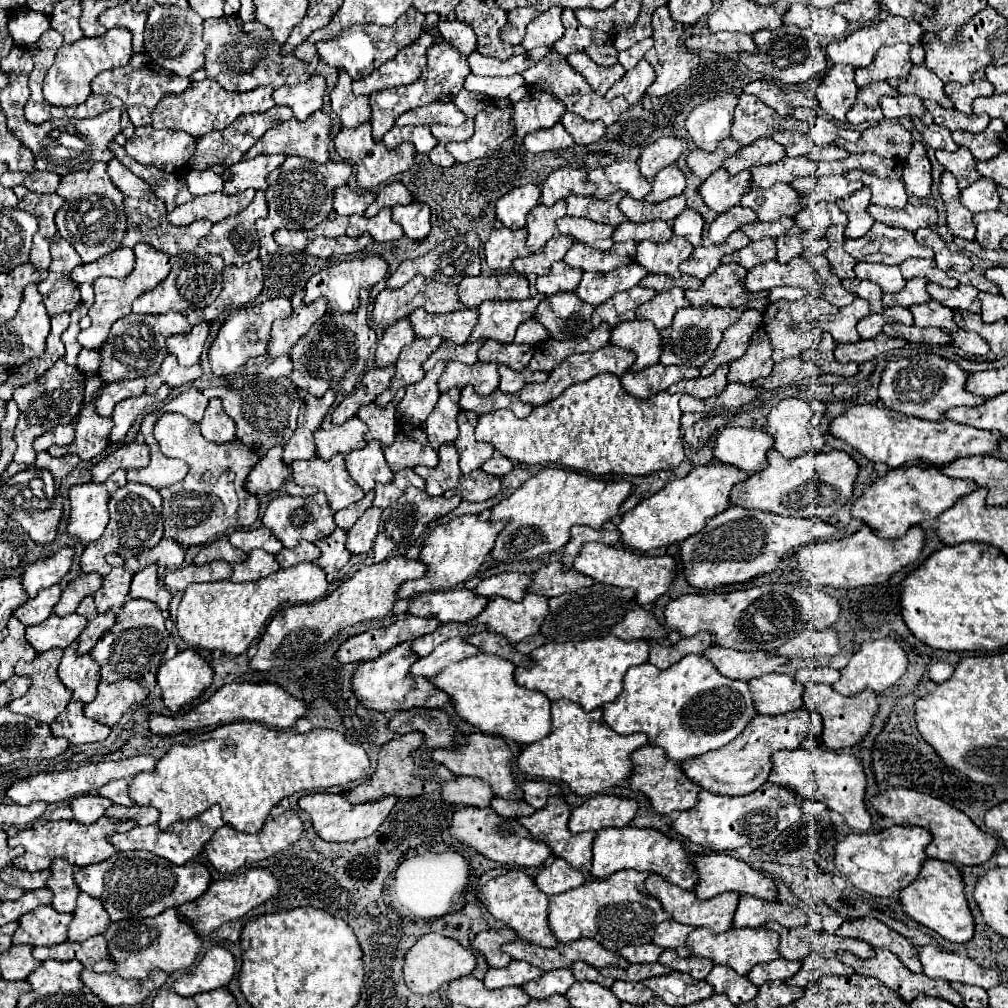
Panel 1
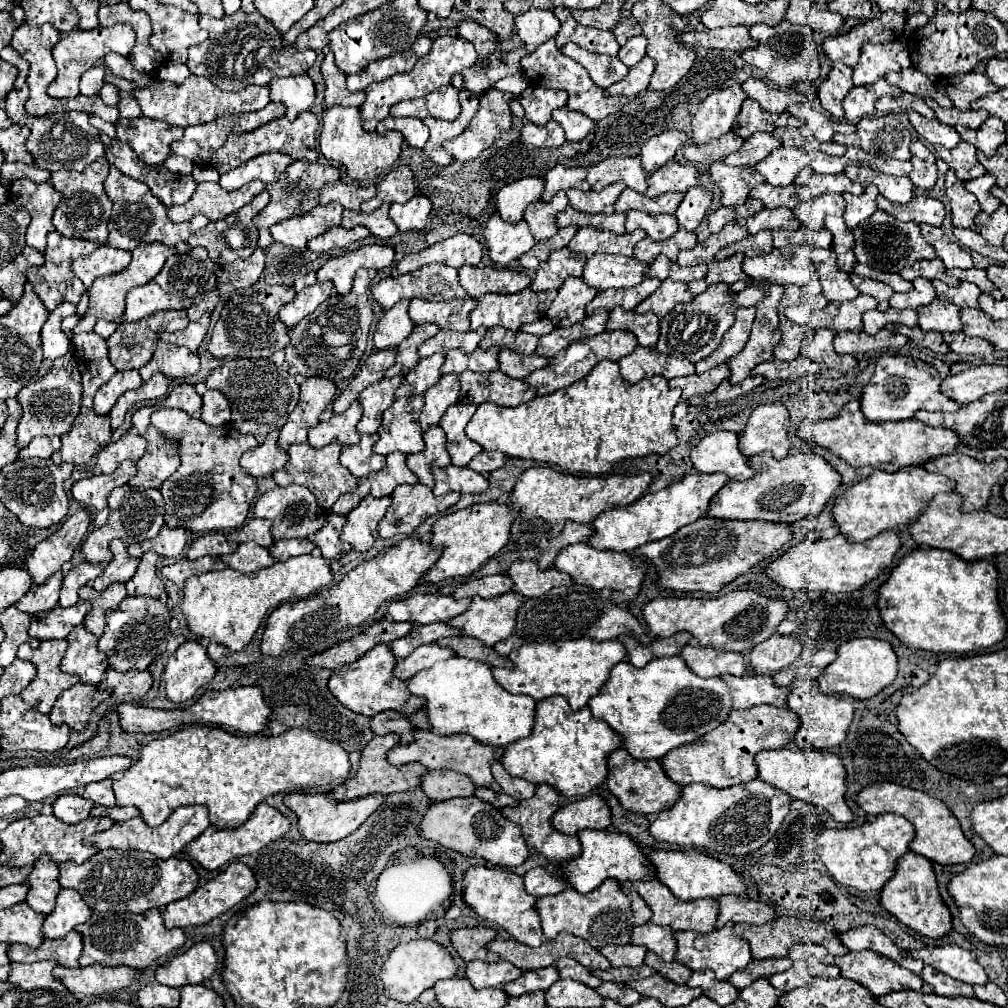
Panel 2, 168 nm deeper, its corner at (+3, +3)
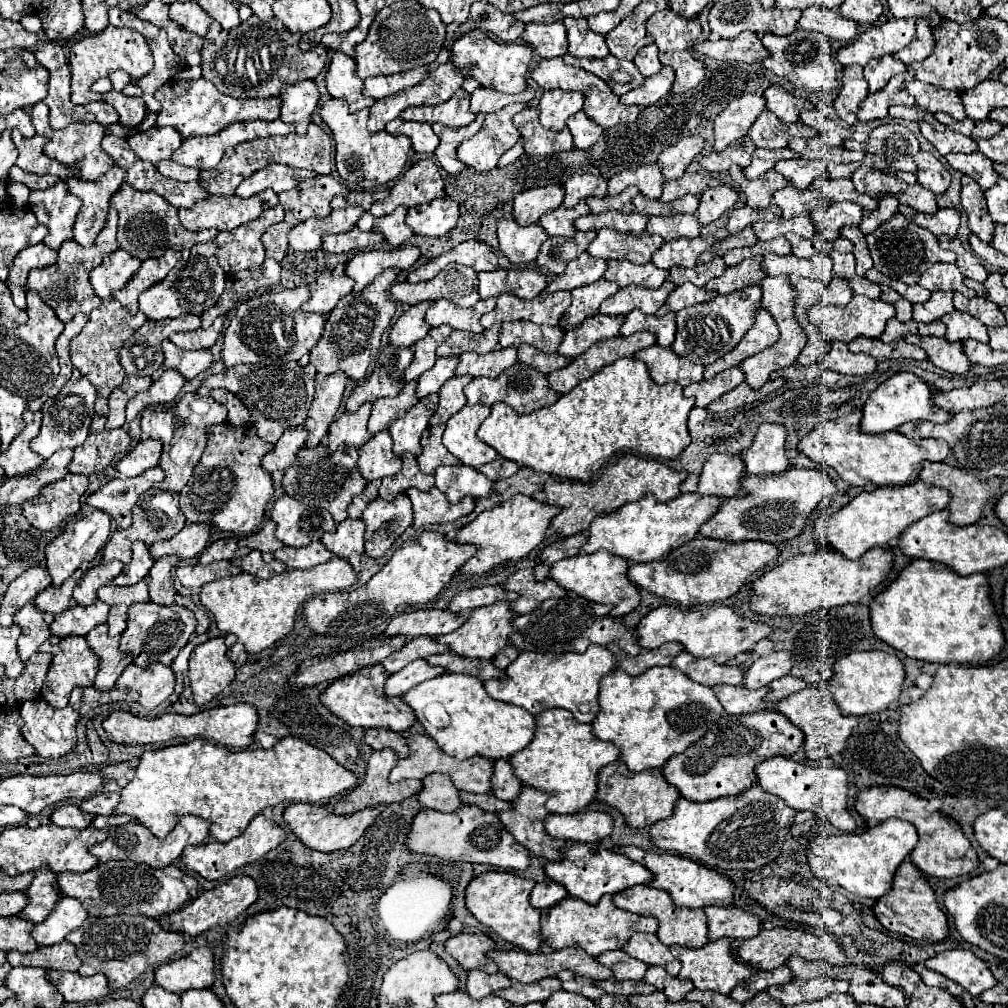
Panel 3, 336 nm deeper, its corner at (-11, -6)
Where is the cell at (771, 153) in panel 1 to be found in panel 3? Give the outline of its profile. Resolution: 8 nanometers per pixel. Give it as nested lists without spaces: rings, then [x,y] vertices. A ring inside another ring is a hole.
[[[784,147],[784,149],[756,149],[752,155],[752,163],[744,169],[744,175],[748,179],[756,179],[762,173],[770,171],[776,165],[776,161],[794,159],[794,157],[796,157],[796,153],[788,147]]]

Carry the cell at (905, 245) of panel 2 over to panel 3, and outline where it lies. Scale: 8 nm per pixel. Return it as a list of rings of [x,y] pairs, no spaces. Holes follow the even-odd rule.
[[[896,213],[890,221],[886,221],[884,225],[880,225],[874,233],[866,235],[868,247],[870,247],[870,255],[874,259],[874,267],[888,275],[890,279],[898,279],[904,281],[906,285],[916,285],[922,271],[926,271],[930,265],[938,263],[938,261],[946,261],[946,263],[954,263],[956,257],[950,251],[942,251],[942,247],[938,245],[938,239],[928,231],[918,227],[914,221],[910,221],[908,217]]]

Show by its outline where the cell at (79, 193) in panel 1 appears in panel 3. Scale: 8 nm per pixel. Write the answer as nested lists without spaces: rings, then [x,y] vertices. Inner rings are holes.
[[[114,165],[98,181],[82,181],[82,179],[66,181],[70,193],[82,201],[82,209],[74,223],[74,241],[78,245],[82,247],[94,245],[98,233],[106,225],[110,197],[120,189],[124,175],[126,175],[124,169]]]

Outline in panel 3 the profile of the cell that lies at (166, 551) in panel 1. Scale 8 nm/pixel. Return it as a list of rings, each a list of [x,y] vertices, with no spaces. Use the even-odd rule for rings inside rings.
[[[188,523],[176,537],[172,537],[170,541],[158,541],[154,545],[150,545],[150,555],[154,559],[162,557],[162,555],[178,555],[180,559],[188,559],[188,557],[196,557],[198,553],[204,551],[204,547],[208,545],[210,533],[212,533],[212,525],[202,525],[202,523]]]

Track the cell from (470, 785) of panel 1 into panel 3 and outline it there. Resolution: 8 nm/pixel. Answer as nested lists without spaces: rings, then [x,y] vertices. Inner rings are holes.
[[[432,773],[430,777],[422,779],[422,791],[416,795],[422,801],[422,807],[434,811],[454,811],[462,805],[458,797],[458,789],[452,785],[450,777]]]

